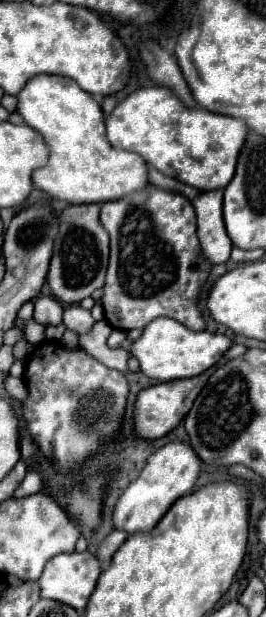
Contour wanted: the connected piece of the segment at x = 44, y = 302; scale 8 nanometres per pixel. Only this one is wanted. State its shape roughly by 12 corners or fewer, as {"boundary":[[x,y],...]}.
{"boundary":[[53,296],[35,300],[33,320],[43,326],[63,324],[63,306]]}

